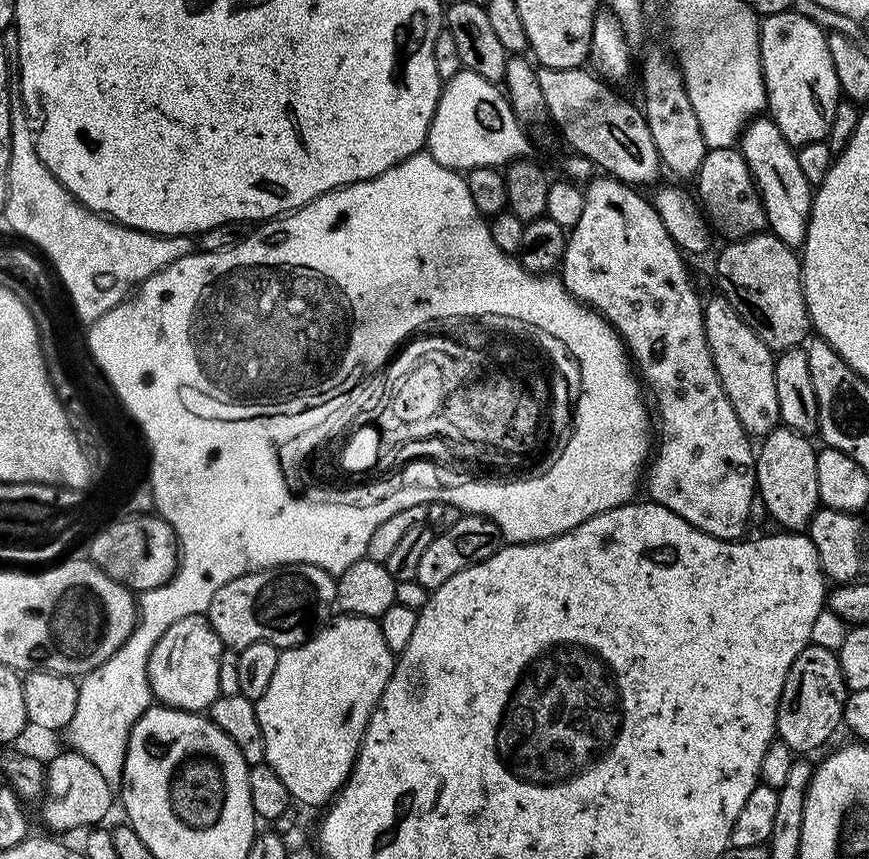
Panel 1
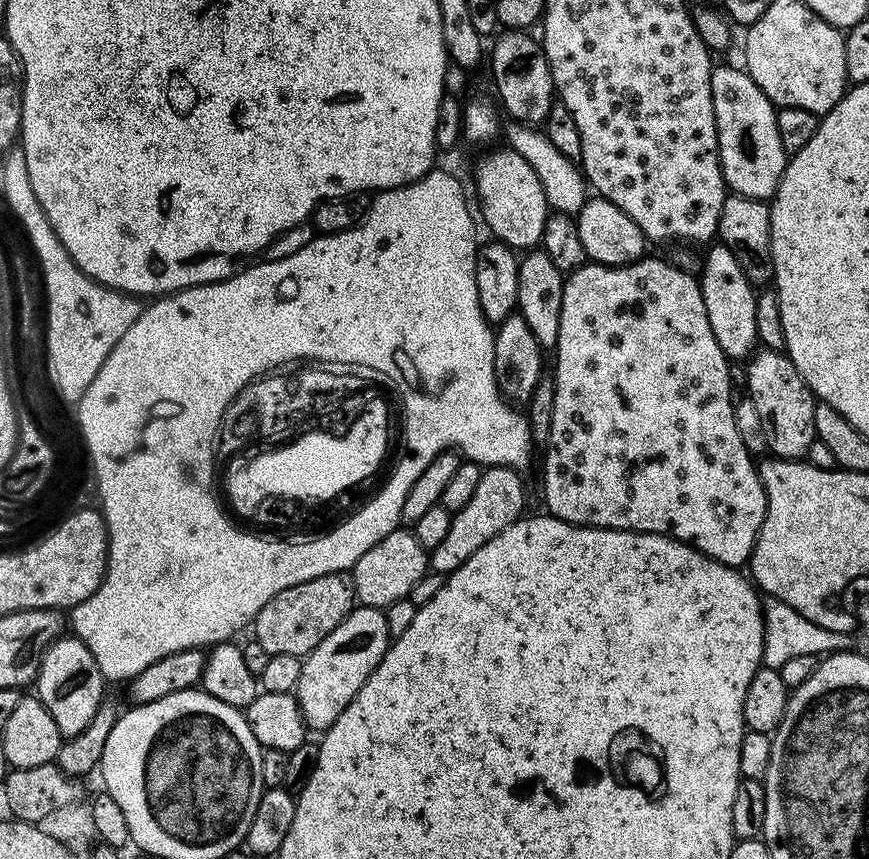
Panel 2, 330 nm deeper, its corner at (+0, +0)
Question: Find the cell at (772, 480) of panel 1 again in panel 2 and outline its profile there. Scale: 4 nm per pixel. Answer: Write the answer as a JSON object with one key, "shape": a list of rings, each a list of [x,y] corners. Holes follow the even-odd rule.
{"shape":[[[760,350],[747,364],[748,396],[752,399],[753,410],[756,411],[760,432],[772,451],[769,453],[782,460],[807,457],[810,446],[817,439],[814,426],[814,410],[818,403],[816,395],[810,390],[810,386],[806,386],[802,374],[798,374],[794,362],[784,352]]]}

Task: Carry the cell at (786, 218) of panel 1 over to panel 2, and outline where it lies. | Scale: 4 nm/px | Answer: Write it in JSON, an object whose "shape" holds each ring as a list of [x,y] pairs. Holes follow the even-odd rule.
{"shape":[[[713,71],[710,78],[710,90],[714,102],[714,118],[718,130],[718,150],[720,151],[720,169],[725,185],[735,195],[751,200],[771,201],[784,174],[786,153],[782,138],[778,138],[778,122],[775,104],[751,78],[747,71]]]}

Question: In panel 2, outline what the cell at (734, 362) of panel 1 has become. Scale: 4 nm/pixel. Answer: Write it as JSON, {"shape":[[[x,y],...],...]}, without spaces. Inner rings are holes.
{"shape":[[[716,242],[708,250],[704,256],[704,269],[698,272],[702,302],[706,302],[706,318],[710,322],[710,330],[714,330],[714,338],[718,338],[718,346],[722,346],[729,361],[743,361],[753,355],[758,344],[754,322],[757,293],[752,292],[753,281],[749,280],[727,245]]]}

